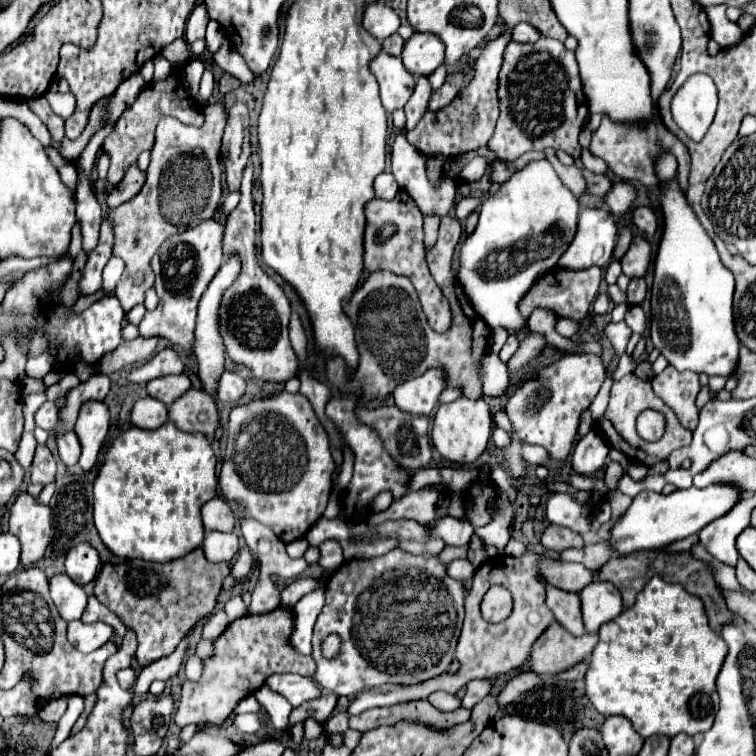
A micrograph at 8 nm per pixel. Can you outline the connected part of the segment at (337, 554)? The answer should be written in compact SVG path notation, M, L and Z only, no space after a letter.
M325 540L321 546L321 560L319 560L319 566L323 570L335 570L341 566L341 562L345 560L343 558L343 550L341 550L341 544L335 542L335 540Z

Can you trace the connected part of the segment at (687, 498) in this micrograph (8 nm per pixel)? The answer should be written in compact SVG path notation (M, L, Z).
M691 486L685 490L675 490L669 496L647 492L647 490L639 492L633 498L631 506L613 524L607 544L611 546L611 550L617 552L617 556L627 556L639 550L667 548L677 540L697 534L711 520L723 516L727 510L733 508L737 498L739 498L739 492L733 486L707 486L707 488Z

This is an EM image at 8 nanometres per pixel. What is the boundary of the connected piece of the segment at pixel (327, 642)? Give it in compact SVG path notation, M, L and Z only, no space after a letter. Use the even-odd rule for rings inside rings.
M329 634L323 642L321 642L321 652L325 658L335 658L341 650L341 638L337 634Z

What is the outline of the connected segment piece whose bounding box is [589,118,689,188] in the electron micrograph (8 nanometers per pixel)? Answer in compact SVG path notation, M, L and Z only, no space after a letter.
M609 118L601 120L601 126L593 134L589 150L603 158L609 166L609 174L615 176L615 180L621 182L641 182L647 186L657 186L657 178L653 178L653 168L651 168L651 158L659 152L659 148L673 152L679 160L679 180L683 188L687 188L687 174L689 174L689 152L685 150L683 142L679 142L677 136L673 136L665 126L657 120L649 124L647 128L641 126L615 126L615 122L609 122Z

